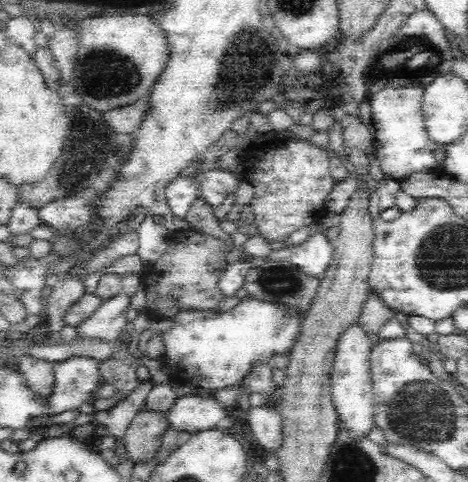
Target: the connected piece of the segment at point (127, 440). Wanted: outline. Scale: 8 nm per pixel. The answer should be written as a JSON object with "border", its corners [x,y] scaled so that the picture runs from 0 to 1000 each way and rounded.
{"border":[[[297,853],[265,898],[267,938],[286,961],[327,956],[346,902],[359,892],[348,857]]]}

